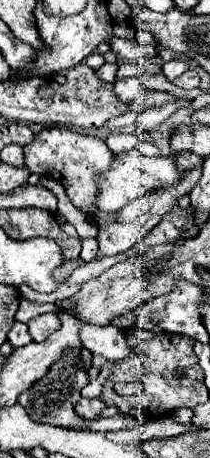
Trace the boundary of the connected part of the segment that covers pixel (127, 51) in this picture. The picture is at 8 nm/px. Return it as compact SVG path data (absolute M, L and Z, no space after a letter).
M112 36L108 40L110 48L120 56L120 58L128 58L128 60L140 60L140 58L150 58L150 56L156 56L158 54L158 48L154 46L144 46L140 44L136 38L134 40L128 40L128 38L116 38Z

